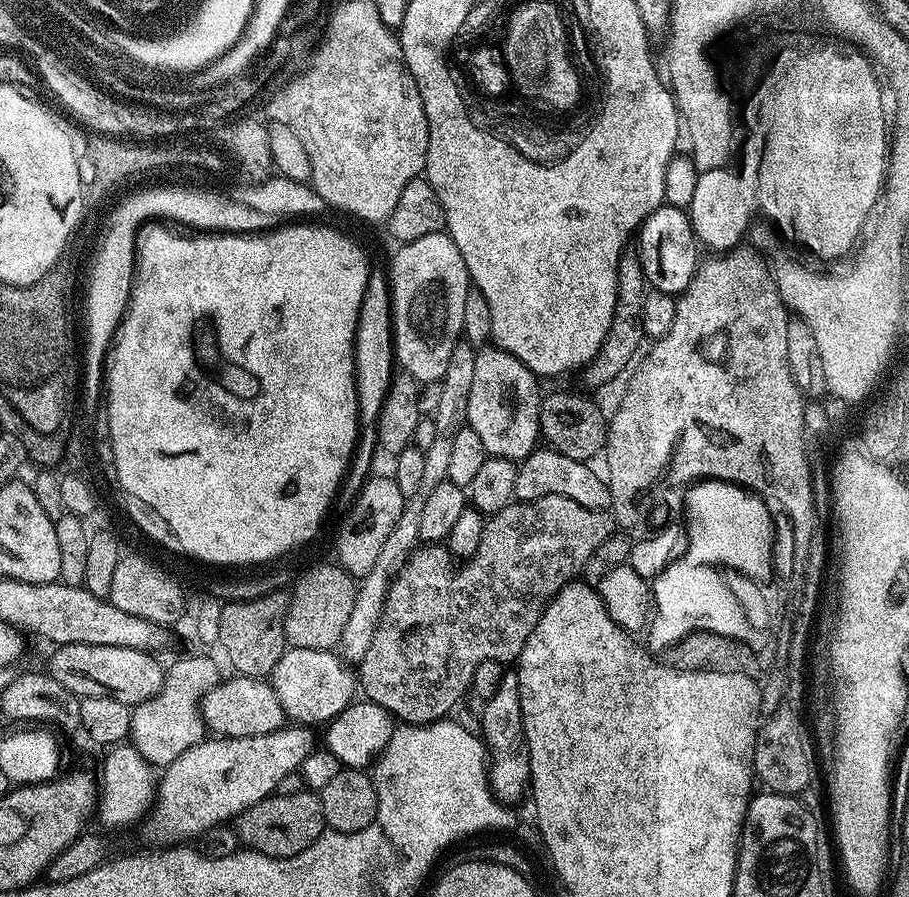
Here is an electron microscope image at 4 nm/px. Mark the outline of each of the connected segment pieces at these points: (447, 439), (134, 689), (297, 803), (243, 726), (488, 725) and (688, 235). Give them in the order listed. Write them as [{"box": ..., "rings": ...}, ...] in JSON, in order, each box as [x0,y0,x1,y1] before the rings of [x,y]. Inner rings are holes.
[{"box":[338,342,477,661],"rings":[[[463,342],[457,344],[454,354],[450,354],[450,362],[446,362],[446,374],[438,381],[440,397],[436,400],[436,413],[434,413],[436,437],[433,444],[424,449],[426,467],[422,482],[418,486],[418,494],[405,499],[402,518],[398,518],[394,530],[390,530],[381,552],[378,553],[378,559],[370,569],[370,574],[366,574],[359,581],[354,598],[354,611],[351,612],[350,619],[346,622],[346,630],[342,632],[338,648],[349,661],[360,661],[366,654],[366,650],[370,650],[370,642],[374,642],[374,634],[380,625],[392,582],[421,543],[418,525],[422,522],[422,509],[426,506],[426,498],[430,498],[430,490],[434,490],[434,486],[438,486],[438,482],[448,478],[450,454],[454,451],[450,445],[454,443],[454,434],[458,434],[458,430],[468,423],[468,403],[470,402],[470,386],[474,383],[476,353],[477,351],[470,344]]]},{"box":[50,644,165,706],"rings":[[[62,644],[52,656],[50,675],[75,696],[109,696],[135,706],[154,698],[164,688],[165,665],[155,660],[151,651],[126,646],[90,646]]]},{"box":[234,791,326,858],"rings":[[[315,791],[298,794],[275,794],[241,812],[234,827],[240,833],[240,843],[245,849],[261,852],[274,858],[290,858],[302,850],[311,848],[326,831],[322,802]]]},{"box":[202,675,286,737],"rings":[[[233,675],[233,680],[223,679],[218,687],[208,692],[202,705],[204,722],[213,733],[221,737],[257,736],[270,734],[285,727],[286,717],[282,710],[282,702],[267,679],[255,676]]]},{"box":[479,671,532,802],"rings":[[[505,671],[498,690],[490,699],[483,701],[482,708],[484,713],[480,716],[479,731],[482,733],[490,757],[490,783],[499,799],[512,802],[512,799],[522,795],[523,792],[525,795],[532,774],[520,709],[520,683],[515,671]]]},{"box":[638,206,698,296],"rings":[[[661,206],[644,219],[638,229],[640,248],[638,255],[644,271],[644,279],[655,291],[676,296],[690,286],[698,267],[696,248],[698,241],[692,232],[692,221],[689,213],[682,208]]]}]

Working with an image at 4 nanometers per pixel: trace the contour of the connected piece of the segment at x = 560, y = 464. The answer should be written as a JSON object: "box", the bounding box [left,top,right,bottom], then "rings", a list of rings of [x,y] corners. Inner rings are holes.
{"box":[514,446,612,512],"rings":[[[547,446],[537,447],[525,460],[516,464],[514,478],[514,497],[517,501],[537,500],[550,494],[558,494],[562,498],[574,498],[578,506],[586,506],[586,510],[607,512],[612,507],[612,495],[605,477],[592,469],[591,463],[566,458],[566,454],[555,452]]]}

